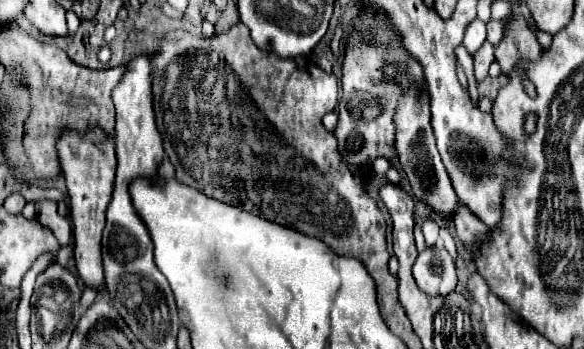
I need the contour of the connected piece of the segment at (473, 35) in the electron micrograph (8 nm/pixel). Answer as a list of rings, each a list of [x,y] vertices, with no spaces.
[[[475,19],[469,27],[467,27],[467,31],[465,31],[465,39],[463,39],[463,45],[465,45],[465,49],[473,55],[481,45],[483,45],[483,41],[487,39],[487,29],[486,24],[479,19]]]

